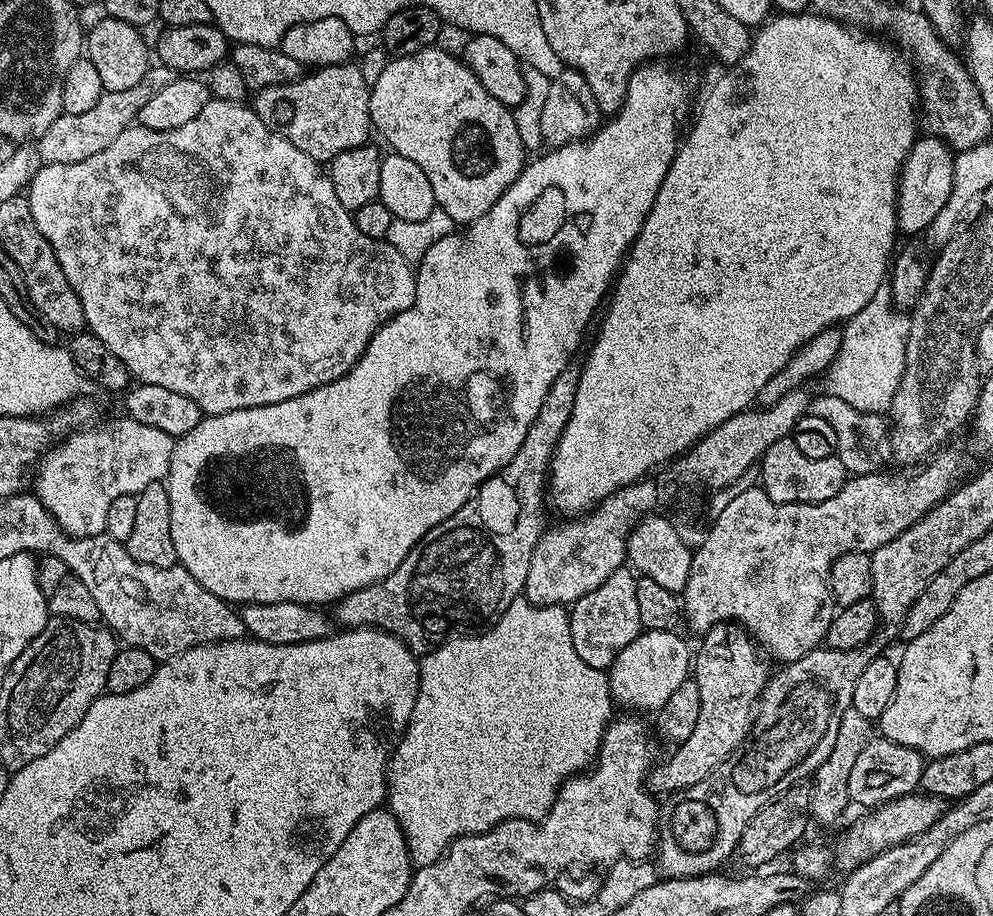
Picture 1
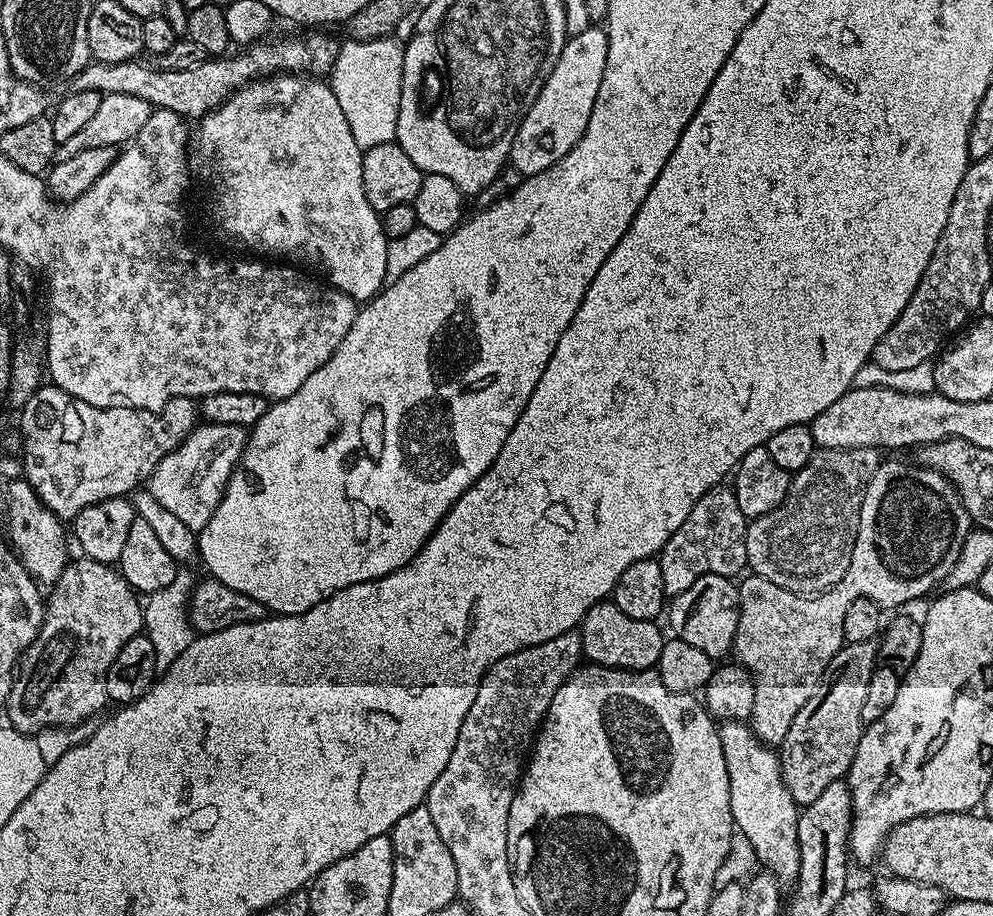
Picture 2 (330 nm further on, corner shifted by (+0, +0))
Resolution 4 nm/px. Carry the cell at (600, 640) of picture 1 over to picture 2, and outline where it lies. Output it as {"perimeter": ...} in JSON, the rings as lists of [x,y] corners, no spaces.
{"perimeter":[[[611,599],[601,600],[590,606],[578,625],[580,641],[584,647],[583,659],[602,668],[622,668],[626,672],[655,669],[666,643],[666,636],[660,633],[658,625],[651,620],[639,620],[630,618],[630,614],[622,614],[622,610],[618,610]]]}

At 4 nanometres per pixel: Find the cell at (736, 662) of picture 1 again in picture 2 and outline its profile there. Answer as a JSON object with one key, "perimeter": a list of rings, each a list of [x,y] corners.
{"perimeter":[[[885,459],[868,484],[860,507],[860,525],[854,550],[850,554],[850,566],[833,588],[815,594],[801,594],[774,586],[774,582],[764,576],[745,575],[738,584],[740,617],[732,652],[756,682],[750,721],[756,737],[769,746],[783,745],[790,722],[794,722],[794,718],[798,718],[798,710],[810,702],[834,654],[838,654],[838,650],[845,645],[842,622],[846,622],[846,609],[854,598],[870,598],[885,609],[922,599],[935,584],[943,585],[946,574],[954,570],[954,562],[958,562],[962,546],[973,528],[972,516],[957,494],[956,487],[941,472],[916,462],[907,464],[904,460]]]}

